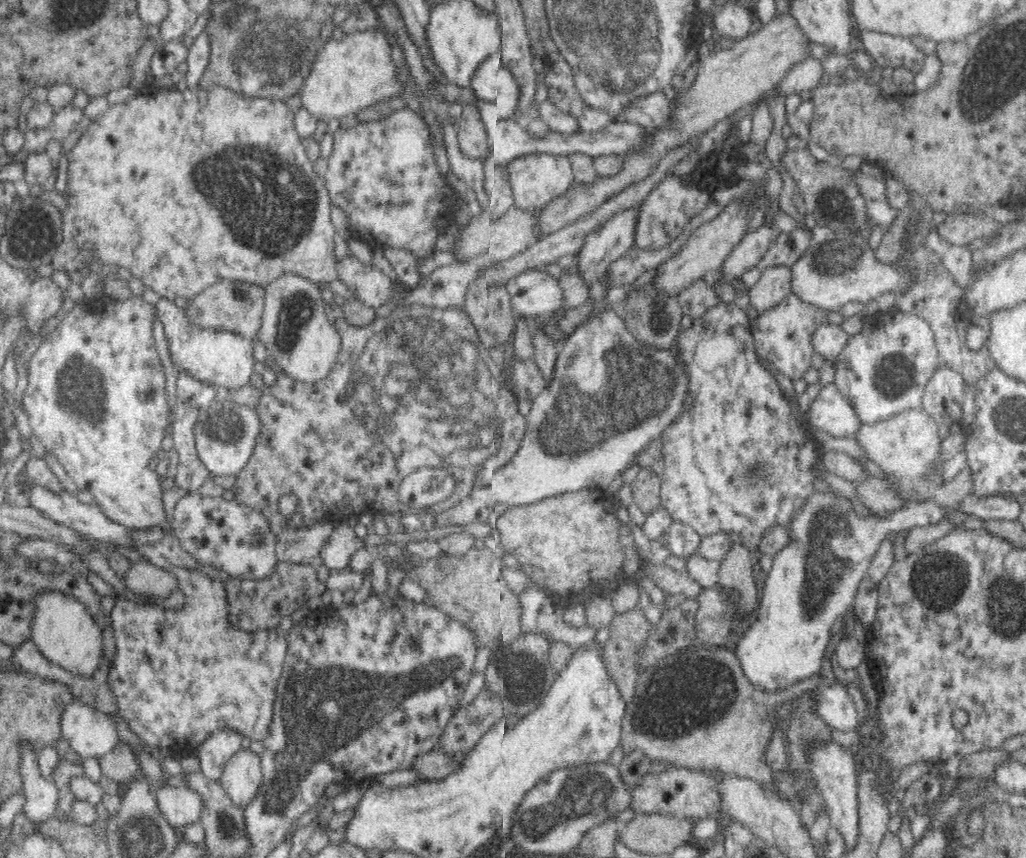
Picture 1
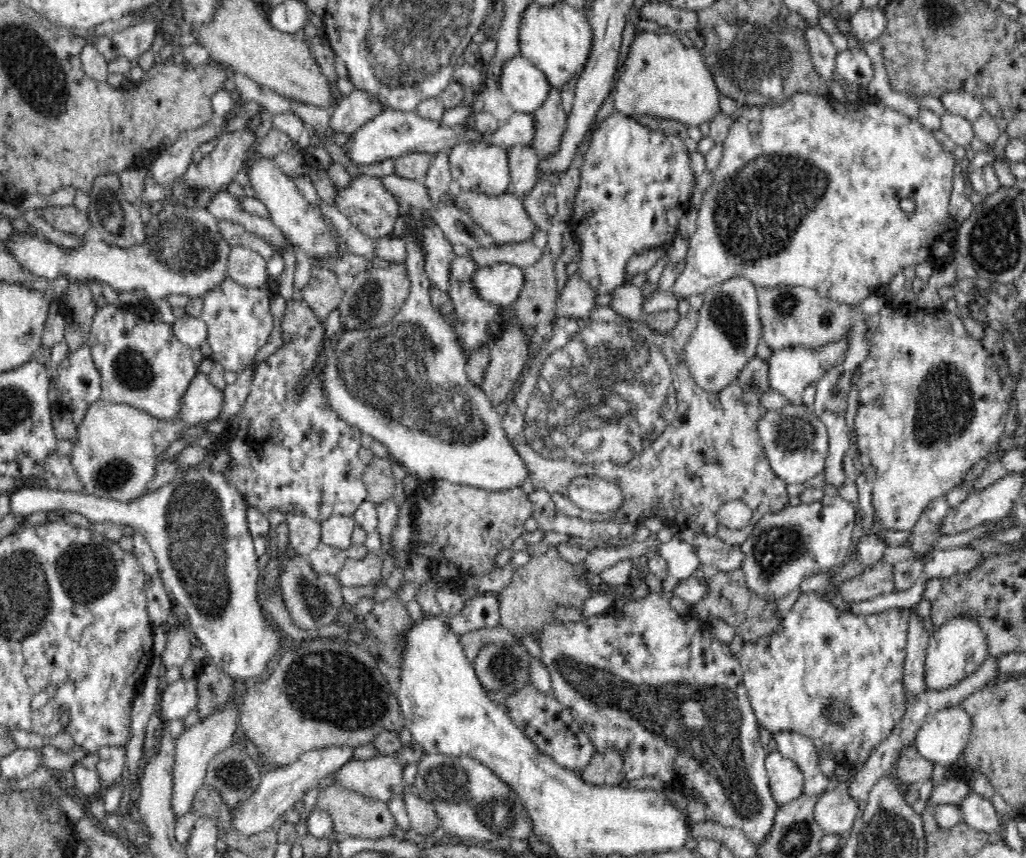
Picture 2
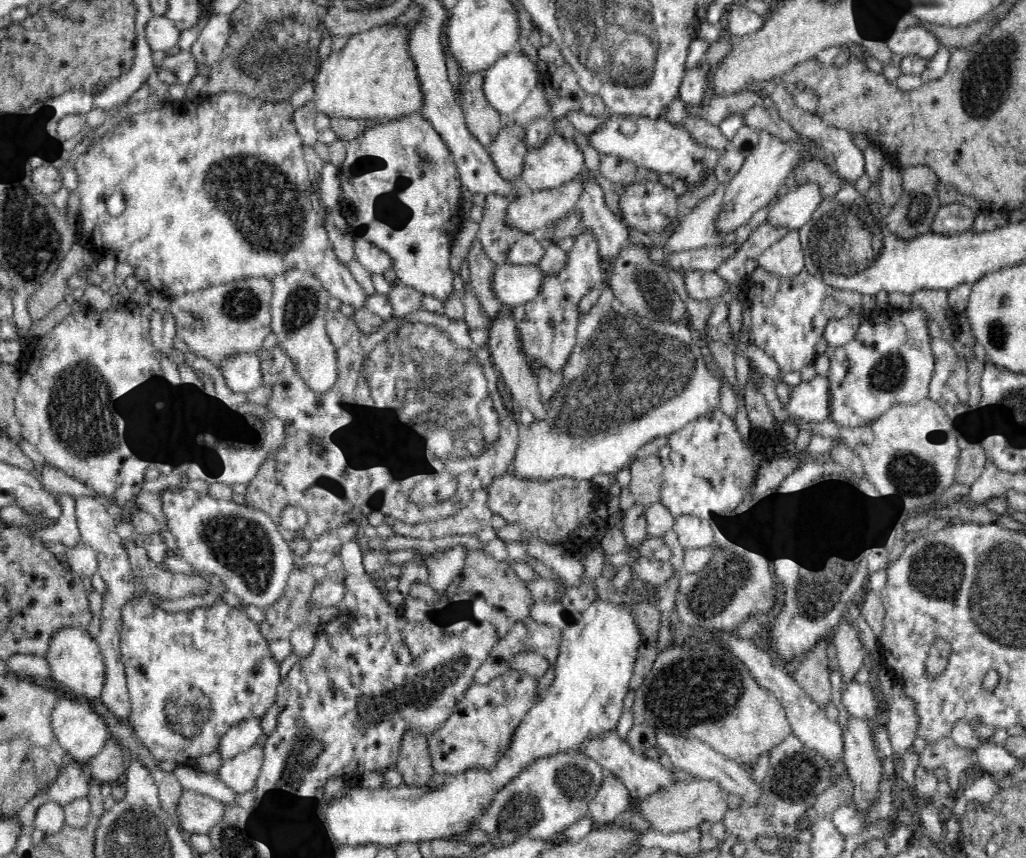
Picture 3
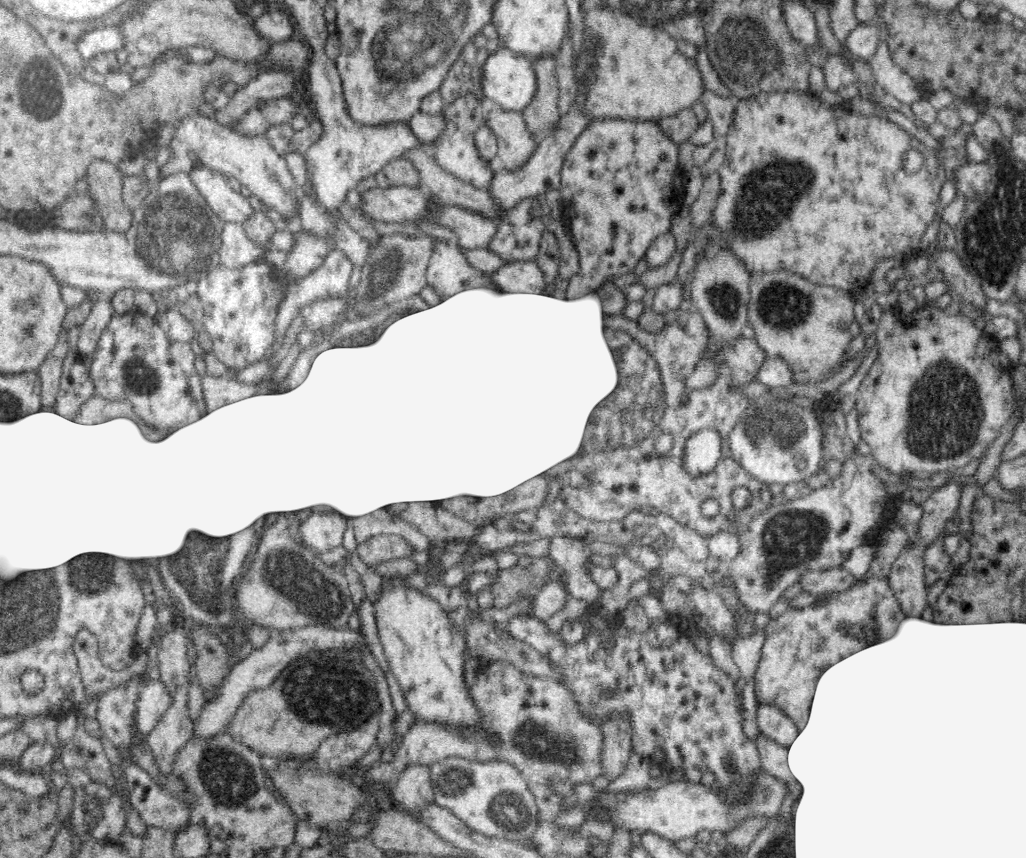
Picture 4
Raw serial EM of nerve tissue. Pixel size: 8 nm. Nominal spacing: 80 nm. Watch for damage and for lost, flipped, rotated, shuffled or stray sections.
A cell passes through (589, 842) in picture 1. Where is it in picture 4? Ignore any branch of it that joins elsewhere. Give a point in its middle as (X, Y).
(414, 789)

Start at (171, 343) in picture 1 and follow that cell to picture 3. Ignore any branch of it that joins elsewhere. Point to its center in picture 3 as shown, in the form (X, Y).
(242, 373)

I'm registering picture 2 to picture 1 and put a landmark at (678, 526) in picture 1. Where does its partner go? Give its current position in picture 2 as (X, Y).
(347, 517)

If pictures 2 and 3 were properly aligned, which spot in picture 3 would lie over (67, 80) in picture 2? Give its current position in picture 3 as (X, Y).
(958, 80)

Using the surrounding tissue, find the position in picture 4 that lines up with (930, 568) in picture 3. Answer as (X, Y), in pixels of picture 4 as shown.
(95, 568)

